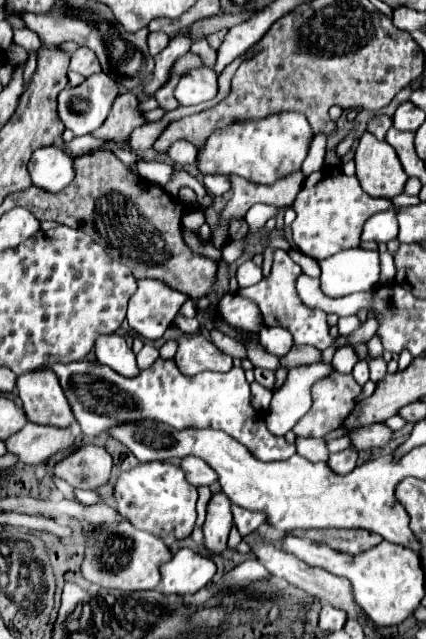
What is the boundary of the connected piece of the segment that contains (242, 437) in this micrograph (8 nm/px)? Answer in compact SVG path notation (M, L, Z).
M156 358L150 368L142 370L134 378L120 376L108 366L90 360L54 364L52 370L56 372L74 418L88 440L98 438L110 428L126 422L156 420L174 426L176 430L186 430L186 426L222 430L262 460L286 460L296 454L294 444L286 442L284 436L276 438L270 430L266 430L264 416L256 412L250 402L250 384L246 382L240 366L234 366L228 372L184 376L174 360Z

